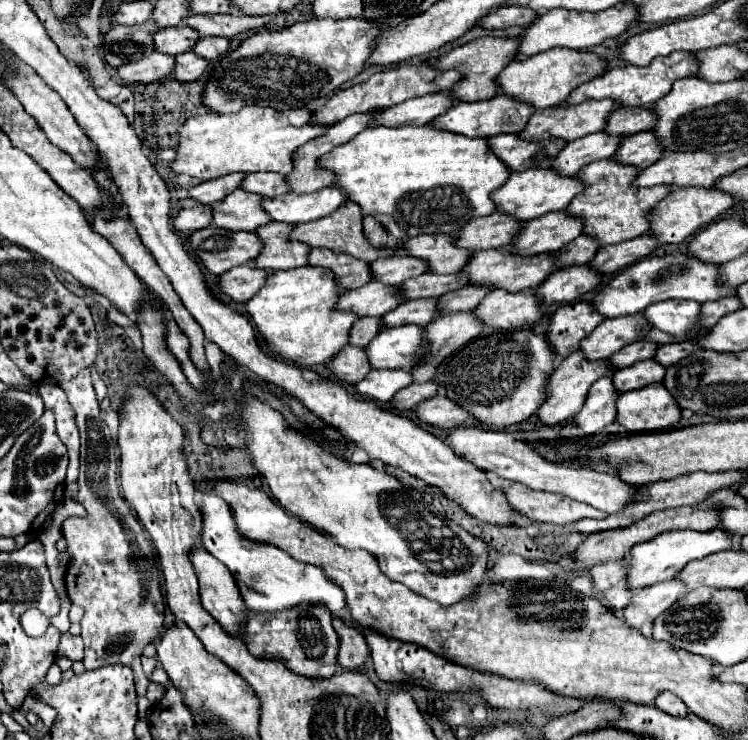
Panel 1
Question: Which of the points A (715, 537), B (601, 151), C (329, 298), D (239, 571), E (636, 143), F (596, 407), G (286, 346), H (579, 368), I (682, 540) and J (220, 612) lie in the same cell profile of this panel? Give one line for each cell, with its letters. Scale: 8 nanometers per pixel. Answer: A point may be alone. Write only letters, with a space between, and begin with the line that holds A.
A I
B
C G
D
E
F
H
J

